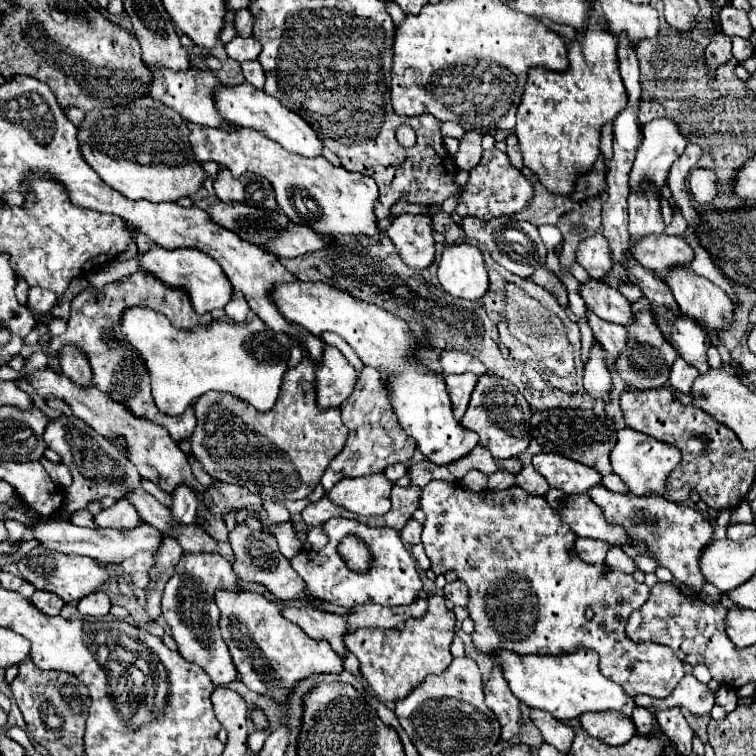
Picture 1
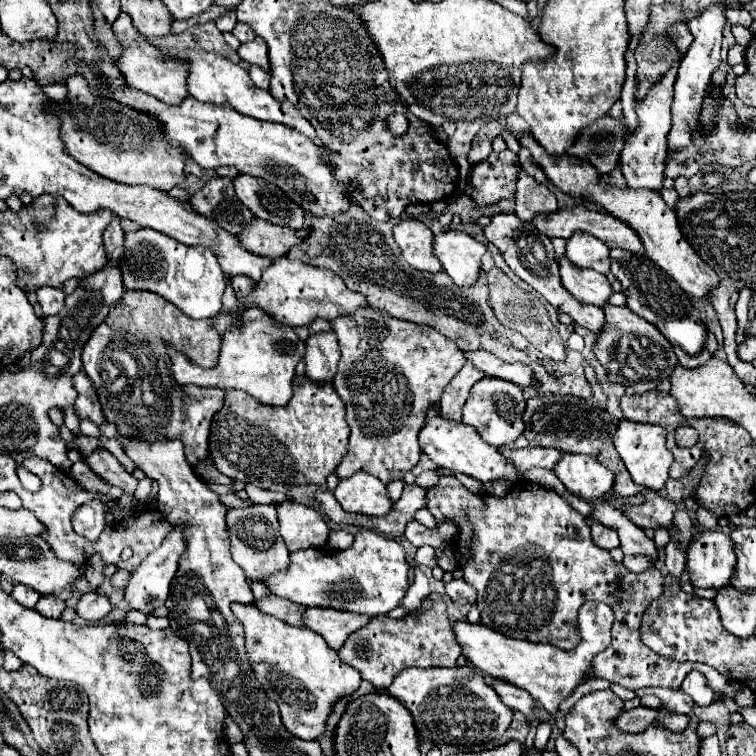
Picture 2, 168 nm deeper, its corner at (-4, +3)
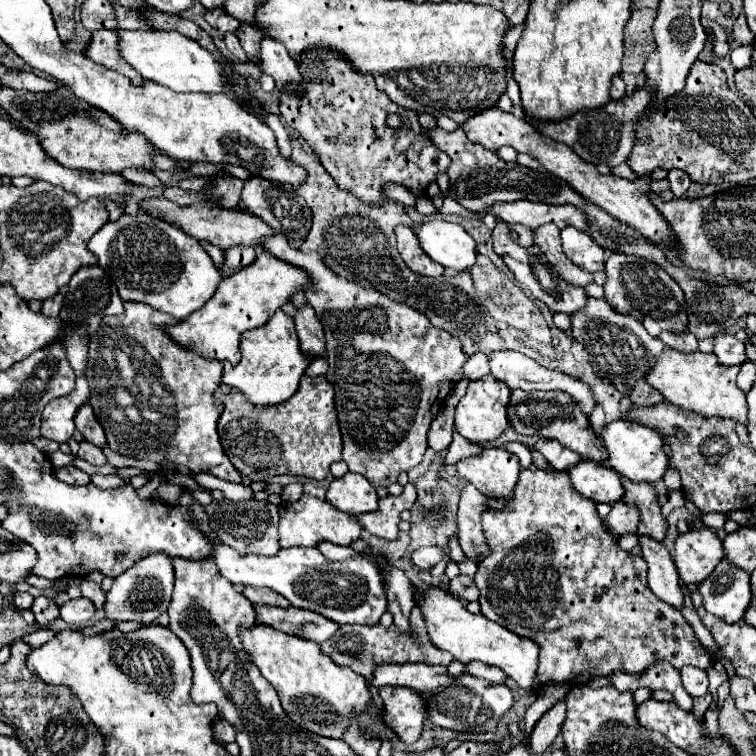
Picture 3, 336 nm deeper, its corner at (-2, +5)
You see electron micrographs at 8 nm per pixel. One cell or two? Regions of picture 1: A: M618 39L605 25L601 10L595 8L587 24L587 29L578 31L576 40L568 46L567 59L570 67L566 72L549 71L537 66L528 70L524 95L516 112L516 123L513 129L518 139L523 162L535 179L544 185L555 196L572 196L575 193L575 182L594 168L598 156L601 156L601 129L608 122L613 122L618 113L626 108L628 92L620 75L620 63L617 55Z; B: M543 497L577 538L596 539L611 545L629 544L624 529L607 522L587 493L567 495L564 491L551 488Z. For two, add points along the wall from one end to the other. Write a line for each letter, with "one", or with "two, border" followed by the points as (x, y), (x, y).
A: one
B: one

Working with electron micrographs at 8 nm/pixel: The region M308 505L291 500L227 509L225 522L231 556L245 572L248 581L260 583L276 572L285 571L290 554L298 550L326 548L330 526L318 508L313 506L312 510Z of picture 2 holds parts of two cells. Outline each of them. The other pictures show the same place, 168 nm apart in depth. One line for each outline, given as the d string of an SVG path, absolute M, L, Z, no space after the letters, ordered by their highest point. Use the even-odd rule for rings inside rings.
M284 501L278 506L279 532L284 539L289 552L294 553L298 550L326 548L331 534L330 526L324 520L318 508L313 506L308 508L308 503L298 503L296 501Z
M269 503L227 509L225 522L231 556L250 582L260 583L261 580L269 579L270 575L285 571L288 567L291 552L279 532L278 506L279 503Z

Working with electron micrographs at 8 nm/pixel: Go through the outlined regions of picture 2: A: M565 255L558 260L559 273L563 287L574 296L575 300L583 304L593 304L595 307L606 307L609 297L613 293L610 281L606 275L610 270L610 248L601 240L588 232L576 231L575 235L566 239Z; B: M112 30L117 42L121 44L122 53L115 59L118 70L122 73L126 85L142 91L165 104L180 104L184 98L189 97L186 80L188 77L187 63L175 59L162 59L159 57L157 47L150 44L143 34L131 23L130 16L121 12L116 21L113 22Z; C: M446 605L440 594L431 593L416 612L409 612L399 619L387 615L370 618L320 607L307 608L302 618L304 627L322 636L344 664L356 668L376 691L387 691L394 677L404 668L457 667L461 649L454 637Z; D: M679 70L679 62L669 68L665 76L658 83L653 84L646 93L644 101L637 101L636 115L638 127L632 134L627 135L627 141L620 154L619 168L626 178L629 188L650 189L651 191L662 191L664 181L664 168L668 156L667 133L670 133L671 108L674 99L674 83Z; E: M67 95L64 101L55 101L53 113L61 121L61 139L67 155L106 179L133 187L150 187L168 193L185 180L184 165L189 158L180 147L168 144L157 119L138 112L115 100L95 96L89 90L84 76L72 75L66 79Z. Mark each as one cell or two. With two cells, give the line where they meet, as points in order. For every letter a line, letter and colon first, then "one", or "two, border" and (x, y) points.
A: two, border (565, 255), (580, 268), (593, 269), (604, 275)
B: one
C: two, border (371, 619), (356, 629), (337, 651)
D: one
E: one

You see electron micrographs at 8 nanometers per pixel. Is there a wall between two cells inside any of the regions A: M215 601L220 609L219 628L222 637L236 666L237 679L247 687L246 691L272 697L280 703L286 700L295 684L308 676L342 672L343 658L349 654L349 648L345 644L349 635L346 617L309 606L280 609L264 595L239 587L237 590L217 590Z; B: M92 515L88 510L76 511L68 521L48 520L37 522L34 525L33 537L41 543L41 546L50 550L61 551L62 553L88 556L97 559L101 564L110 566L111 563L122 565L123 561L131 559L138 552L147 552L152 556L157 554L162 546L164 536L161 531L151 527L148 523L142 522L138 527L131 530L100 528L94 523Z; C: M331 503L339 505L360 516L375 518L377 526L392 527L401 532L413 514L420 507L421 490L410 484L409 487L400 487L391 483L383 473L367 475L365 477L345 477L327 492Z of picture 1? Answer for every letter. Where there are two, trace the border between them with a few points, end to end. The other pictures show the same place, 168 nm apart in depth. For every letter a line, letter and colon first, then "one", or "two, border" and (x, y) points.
A: two, border (283, 609), (281, 612), (291, 622), (295, 623), (313, 638), (324, 639), (343, 657)
B: two, border (68, 520), (79, 526), (99, 528)
C: two, border (393, 484), (389, 509), (385, 513), (374, 517)

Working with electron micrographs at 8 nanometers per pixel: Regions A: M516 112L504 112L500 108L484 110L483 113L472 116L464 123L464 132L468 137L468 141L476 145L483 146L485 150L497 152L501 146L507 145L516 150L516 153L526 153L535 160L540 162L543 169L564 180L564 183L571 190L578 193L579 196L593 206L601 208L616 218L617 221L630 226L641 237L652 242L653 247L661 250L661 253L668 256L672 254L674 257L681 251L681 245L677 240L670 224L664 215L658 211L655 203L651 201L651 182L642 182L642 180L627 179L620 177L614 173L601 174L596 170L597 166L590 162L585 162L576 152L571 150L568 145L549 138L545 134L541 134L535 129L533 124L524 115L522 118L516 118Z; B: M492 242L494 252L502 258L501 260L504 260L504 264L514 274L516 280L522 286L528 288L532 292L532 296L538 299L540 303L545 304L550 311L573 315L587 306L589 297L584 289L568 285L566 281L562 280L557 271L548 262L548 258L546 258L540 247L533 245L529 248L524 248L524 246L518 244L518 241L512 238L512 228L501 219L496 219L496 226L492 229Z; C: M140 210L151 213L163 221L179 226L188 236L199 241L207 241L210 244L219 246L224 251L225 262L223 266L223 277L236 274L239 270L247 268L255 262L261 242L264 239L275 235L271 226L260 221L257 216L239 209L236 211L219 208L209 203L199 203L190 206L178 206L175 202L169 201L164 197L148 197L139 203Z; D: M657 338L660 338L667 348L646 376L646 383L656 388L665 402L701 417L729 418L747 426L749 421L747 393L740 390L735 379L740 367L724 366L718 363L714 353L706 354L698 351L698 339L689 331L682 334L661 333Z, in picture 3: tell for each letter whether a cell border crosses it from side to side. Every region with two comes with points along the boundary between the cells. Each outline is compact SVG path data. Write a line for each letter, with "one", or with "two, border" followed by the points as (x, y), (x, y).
A: one
B: one
C: two, border (257, 250), (246, 245), (235, 245), (224, 251)
D: two, border (667, 348), (671, 347), (685, 352), (697, 351)

